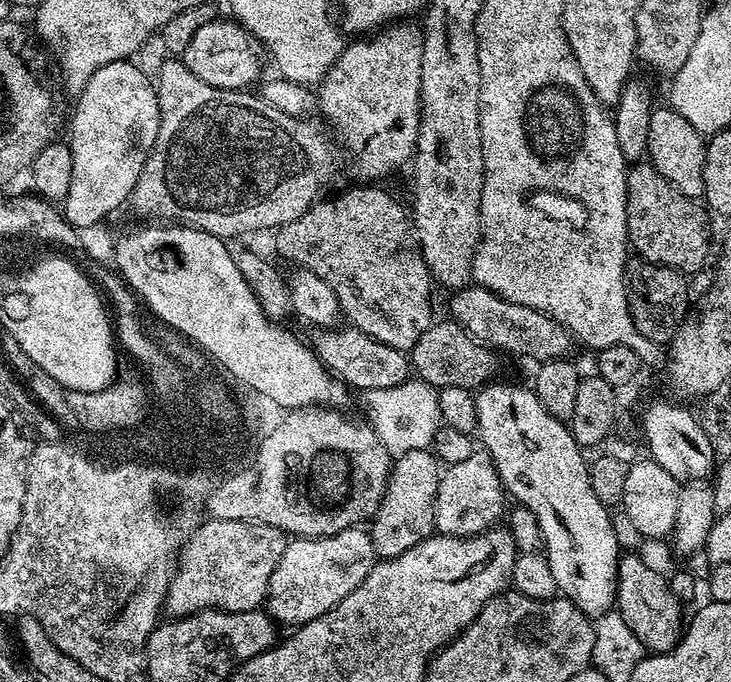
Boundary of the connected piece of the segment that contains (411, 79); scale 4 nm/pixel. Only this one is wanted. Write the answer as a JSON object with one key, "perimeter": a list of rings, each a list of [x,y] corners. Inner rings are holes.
{"perimeter":[[[392,22],[377,31],[373,31],[367,38],[356,38],[356,40],[347,45],[344,51],[340,53],[339,60],[333,64],[332,69],[324,75],[324,79],[318,85],[318,108],[326,119],[332,123],[332,128],[336,132],[344,135],[344,148],[348,151],[348,168],[356,176],[365,176],[363,178],[368,182],[379,181],[379,176],[386,176],[395,168],[400,168],[409,163],[412,157],[416,155],[416,143],[420,137],[420,87],[422,86],[422,42],[424,41],[424,29],[419,23],[406,24],[410,22]]]}

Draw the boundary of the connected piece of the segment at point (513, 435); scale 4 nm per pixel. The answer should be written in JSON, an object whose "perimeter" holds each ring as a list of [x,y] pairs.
{"perimeter":[[[489,382],[475,393],[478,440],[480,436],[484,443],[481,444],[483,451],[489,452],[492,461],[496,463],[507,495],[511,499],[513,496],[517,505],[529,508],[538,520],[543,547],[546,549],[559,595],[574,602],[574,606],[578,606],[590,617],[604,616],[613,609],[616,602],[616,575],[622,549],[620,540],[616,537],[616,528],[608,517],[609,509],[598,502],[598,494],[594,494],[594,486],[590,486],[589,461],[584,460],[585,453],[572,437],[571,427],[565,421],[554,418],[554,414],[550,414],[550,410],[542,406],[531,387],[496,383]]]}

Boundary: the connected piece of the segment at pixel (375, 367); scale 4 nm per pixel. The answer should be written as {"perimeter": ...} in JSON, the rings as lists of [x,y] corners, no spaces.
{"perimeter":[[[345,327],[340,333],[332,328],[321,328],[312,332],[314,334],[311,343],[314,350],[330,372],[353,389],[356,387],[359,390],[386,390],[410,378],[410,360],[403,351],[375,340],[362,329]]]}

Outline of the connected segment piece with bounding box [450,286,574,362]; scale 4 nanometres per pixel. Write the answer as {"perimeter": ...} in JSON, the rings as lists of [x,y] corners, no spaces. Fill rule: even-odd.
{"perimeter":[[[469,286],[459,289],[453,296],[456,297],[452,300],[451,319],[461,324],[480,343],[493,350],[529,356],[530,359],[536,360],[535,362],[547,362],[567,357],[572,344],[574,345],[572,333],[553,316],[534,310],[530,306],[518,306],[518,302],[503,300],[488,288]]]}

